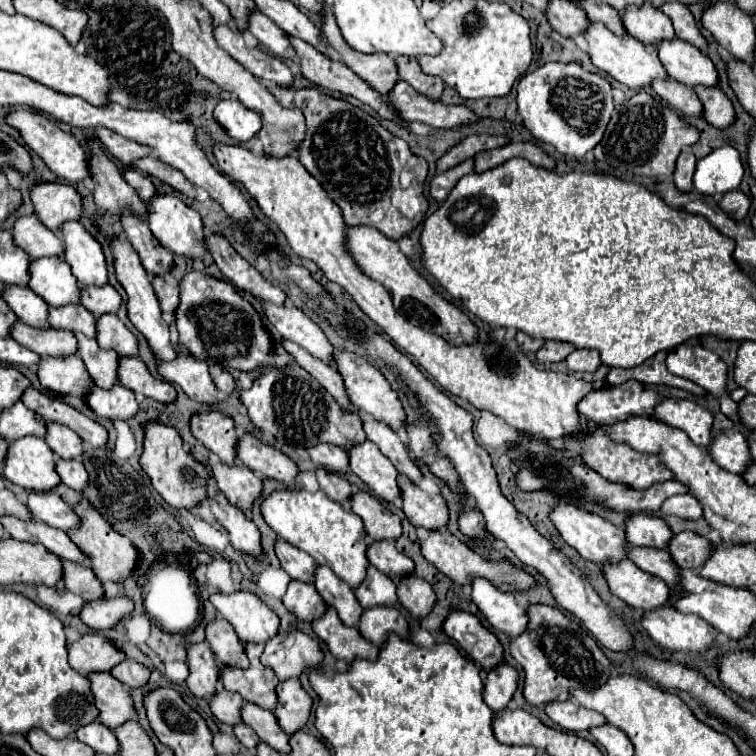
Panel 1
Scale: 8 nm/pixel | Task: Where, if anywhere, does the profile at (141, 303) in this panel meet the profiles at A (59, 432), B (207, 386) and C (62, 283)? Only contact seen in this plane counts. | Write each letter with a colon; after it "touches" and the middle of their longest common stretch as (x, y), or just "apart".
A: apart
B: touches (169, 360)
C: apart

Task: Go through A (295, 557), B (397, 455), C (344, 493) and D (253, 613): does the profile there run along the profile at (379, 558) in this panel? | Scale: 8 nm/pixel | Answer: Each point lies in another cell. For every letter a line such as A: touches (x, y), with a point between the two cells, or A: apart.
A: apart
B: apart
C: apart
D: apart

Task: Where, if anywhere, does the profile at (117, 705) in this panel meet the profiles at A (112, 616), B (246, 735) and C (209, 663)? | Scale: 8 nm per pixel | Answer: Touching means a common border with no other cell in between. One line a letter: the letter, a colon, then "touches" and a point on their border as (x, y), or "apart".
A: apart
B: apart
C: apart

